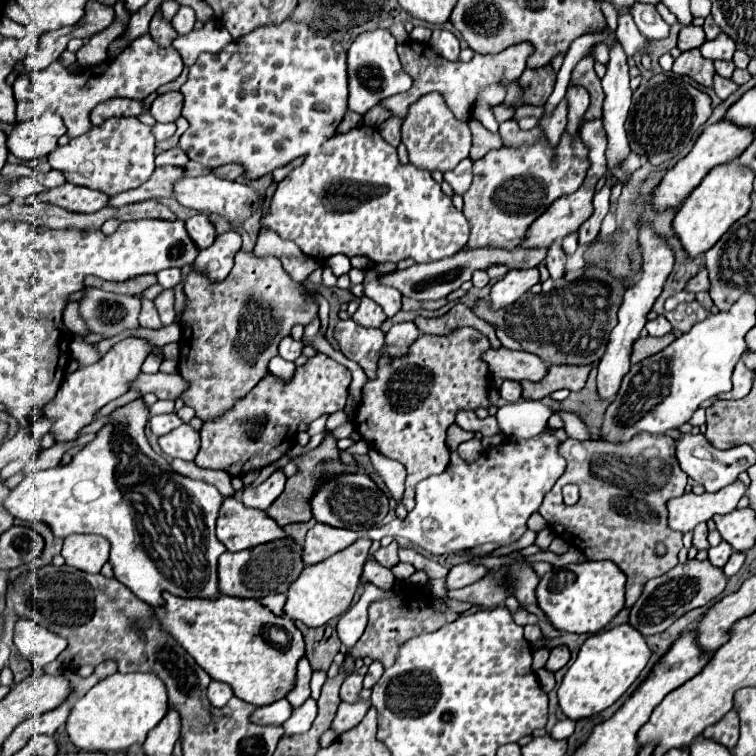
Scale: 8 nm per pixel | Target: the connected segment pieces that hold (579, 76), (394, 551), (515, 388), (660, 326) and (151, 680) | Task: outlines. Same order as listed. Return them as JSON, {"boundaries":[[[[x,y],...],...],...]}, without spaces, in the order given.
{"boundaries":[[[[584,56],[570,78],[570,84],[580,84],[584,88],[588,88],[590,94],[590,105],[584,120],[592,120],[592,118],[602,118],[601,105],[605,98],[602,90],[601,79],[594,74],[594,56]]],[[[394,540],[390,546],[386,546],[386,548],[380,548],[376,554],[374,554],[374,558],[382,564],[382,566],[386,566],[386,568],[392,568],[396,562],[399,561],[398,557],[398,549],[399,545]]],[[[504,380],[504,384],[500,386],[500,396],[508,402],[518,402],[522,400],[522,384],[520,382],[512,382],[512,380]]],[[[656,316],[654,320],[650,320],[646,324],[646,330],[648,330],[650,336],[664,336],[664,334],[668,334],[672,330],[672,326],[664,316]]],[[[112,674],[92,686],[88,694],[72,704],[66,730],[70,740],[88,752],[120,752],[132,744],[144,744],[148,732],[168,714],[164,682],[152,674]]]]}

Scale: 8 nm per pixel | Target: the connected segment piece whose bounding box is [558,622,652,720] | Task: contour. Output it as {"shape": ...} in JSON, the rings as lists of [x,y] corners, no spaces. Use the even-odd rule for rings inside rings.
{"shape":[[[628,622],[612,630],[592,634],[582,644],[576,660],[568,668],[558,688],[558,702],[562,712],[572,720],[602,712],[630,688],[630,684],[638,678],[638,674],[644,670],[646,662],[650,660],[650,654],[652,652],[646,646],[644,636],[636,632],[636,628],[632,628]]]}

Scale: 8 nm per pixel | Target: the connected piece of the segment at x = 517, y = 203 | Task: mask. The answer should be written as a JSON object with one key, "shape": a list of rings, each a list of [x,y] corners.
{"shape":[[[562,134],[562,140],[556,150],[548,146],[548,142],[536,142],[532,146],[520,148],[498,148],[490,150],[486,156],[474,162],[474,182],[470,190],[464,194],[464,216],[470,222],[470,240],[472,248],[516,248],[524,240],[526,228],[560,196],[576,192],[586,178],[588,170],[588,148],[580,138],[572,138],[570,134]]]}

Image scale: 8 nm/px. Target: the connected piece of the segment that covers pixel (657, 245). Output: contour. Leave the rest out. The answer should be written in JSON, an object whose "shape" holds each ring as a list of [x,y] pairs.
{"shape":[[[642,226],[640,228],[640,234],[638,234],[638,242],[642,246],[642,278],[630,286],[624,294],[624,302],[618,310],[618,326],[612,330],[610,334],[610,342],[606,346],[606,352],[598,364],[598,396],[600,398],[608,398],[612,400],[620,388],[620,382],[624,378],[624,374],[628,372],[630,368],[630,352],[632,352],[632,344],[634,340],[640,336],[640,330],[644,328],[646,324],[646,314],[650,312],[654,300],[660,296],[662,292],[662,286],[664,286],[664,280],[666,276],[670,274],[672,266],[674,266],[674,254],[670,252],[670,248],[658,240],[652,232],[650,226]]]}

